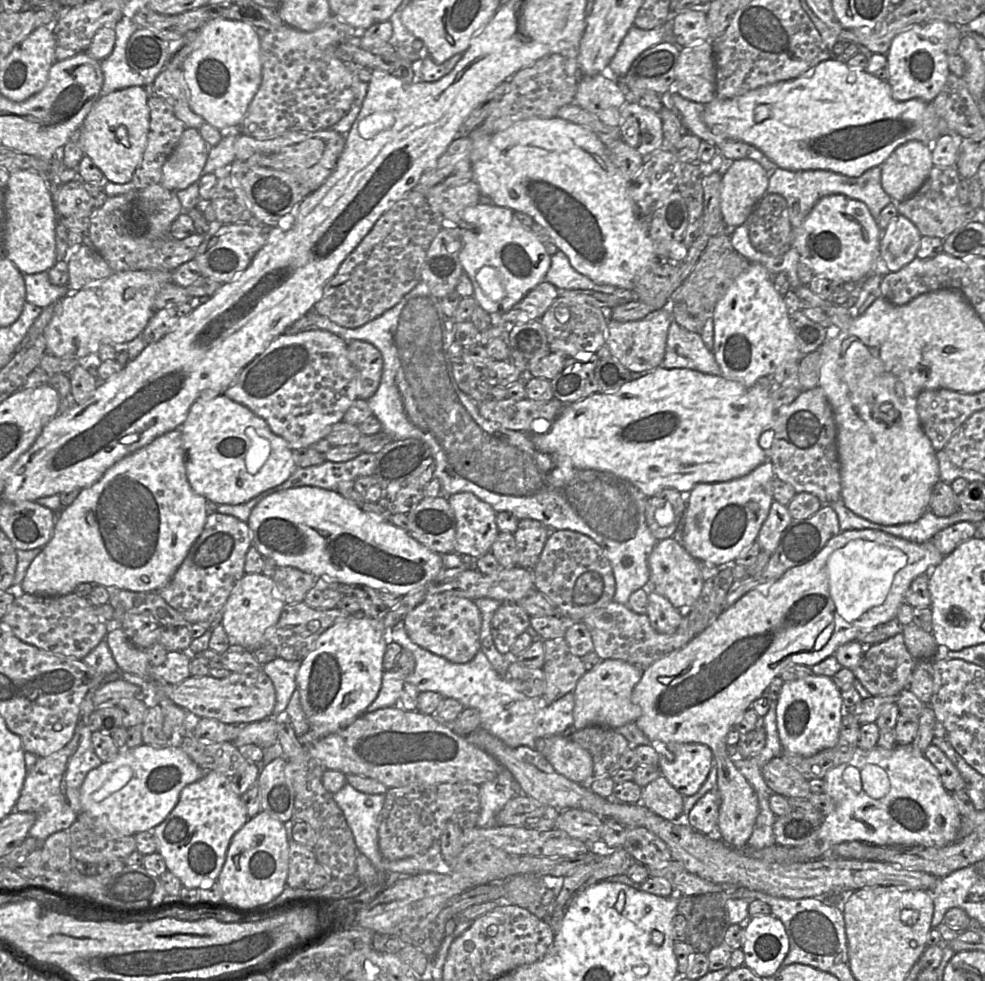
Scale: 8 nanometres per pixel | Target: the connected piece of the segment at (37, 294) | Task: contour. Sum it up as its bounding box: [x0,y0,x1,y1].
[23,272,69,308]

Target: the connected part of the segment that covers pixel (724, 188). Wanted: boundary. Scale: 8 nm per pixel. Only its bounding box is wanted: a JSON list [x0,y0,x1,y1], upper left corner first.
[720,159,768,227]

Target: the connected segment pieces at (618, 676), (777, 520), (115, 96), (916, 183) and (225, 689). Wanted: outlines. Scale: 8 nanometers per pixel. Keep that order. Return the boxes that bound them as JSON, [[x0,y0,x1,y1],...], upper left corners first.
[[570,659,642,730],[756,500,792,554],[80,86,151,183],[881,141,934,201],[157,669,276,724]]

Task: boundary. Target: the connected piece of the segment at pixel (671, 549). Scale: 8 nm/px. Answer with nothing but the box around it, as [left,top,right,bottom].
[648,537,704,610]

